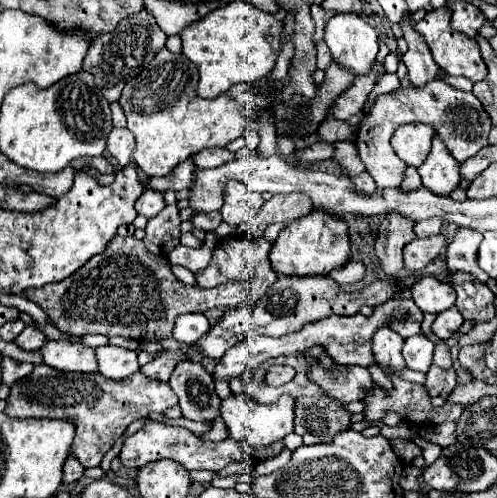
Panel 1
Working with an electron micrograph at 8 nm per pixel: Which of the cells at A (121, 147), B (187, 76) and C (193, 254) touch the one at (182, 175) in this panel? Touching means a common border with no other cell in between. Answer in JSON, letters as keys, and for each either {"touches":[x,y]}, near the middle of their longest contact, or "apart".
{"A":"apart","B":{"touches":[171,169]},"C":"apart"}

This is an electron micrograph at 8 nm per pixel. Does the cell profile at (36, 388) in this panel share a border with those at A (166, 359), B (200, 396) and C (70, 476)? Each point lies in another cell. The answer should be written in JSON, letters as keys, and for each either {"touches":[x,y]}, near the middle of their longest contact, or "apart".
{"A":{"touches":[152,377]},"B":{"touches":[173,391]},"C":{"touches":[78,460]}}

